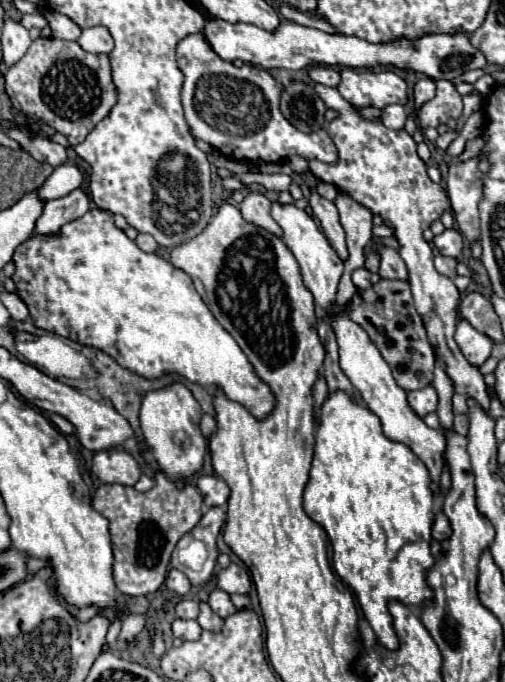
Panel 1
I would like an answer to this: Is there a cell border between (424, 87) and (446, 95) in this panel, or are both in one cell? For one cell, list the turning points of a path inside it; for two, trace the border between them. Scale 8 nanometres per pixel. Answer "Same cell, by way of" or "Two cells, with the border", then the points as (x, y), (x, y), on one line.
Two cells, with the border (417, 107), (435, 97), (436, 82)

